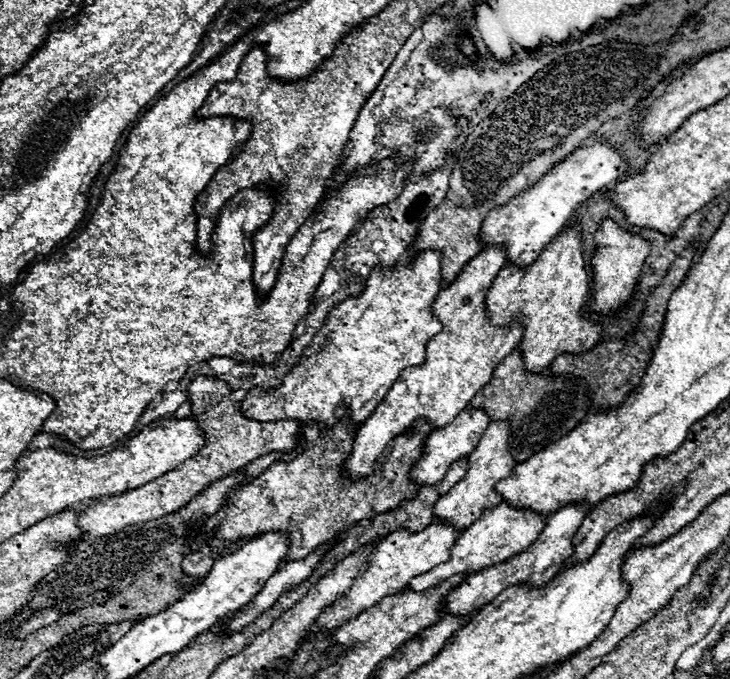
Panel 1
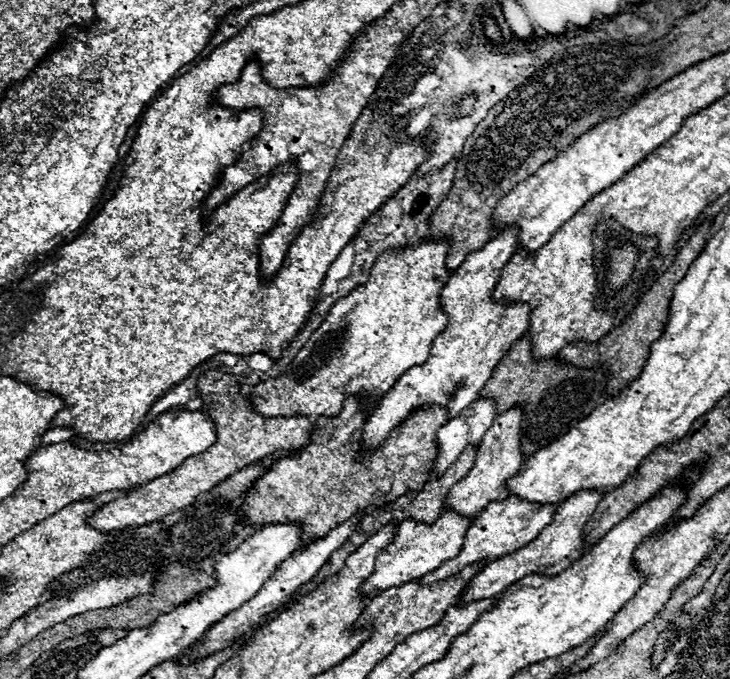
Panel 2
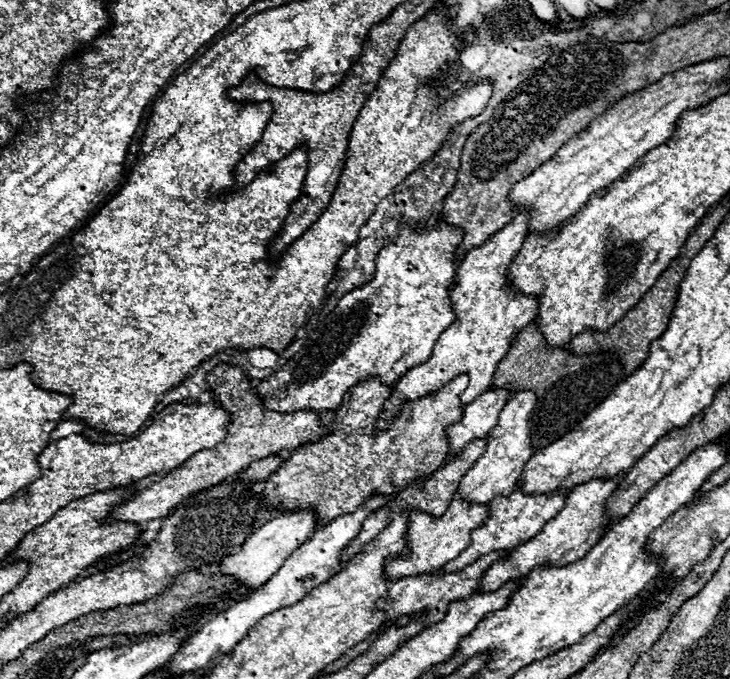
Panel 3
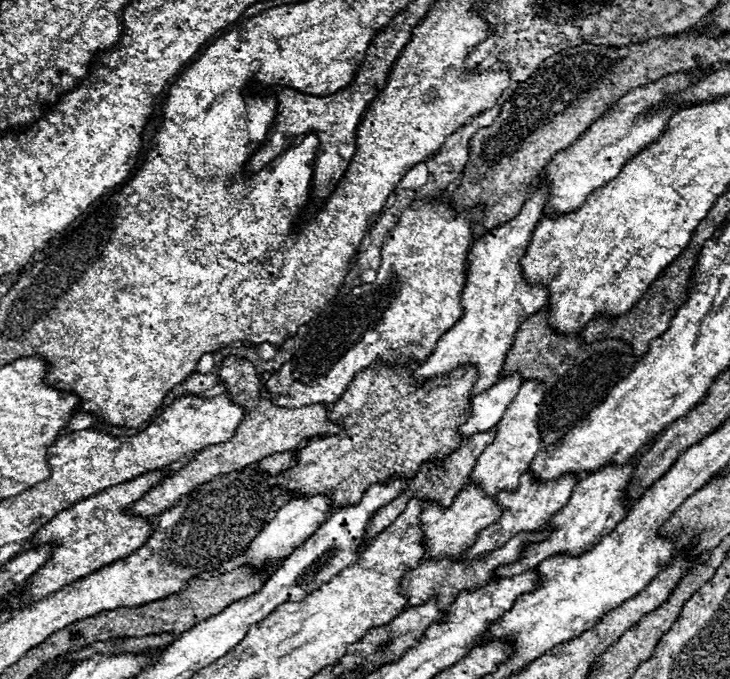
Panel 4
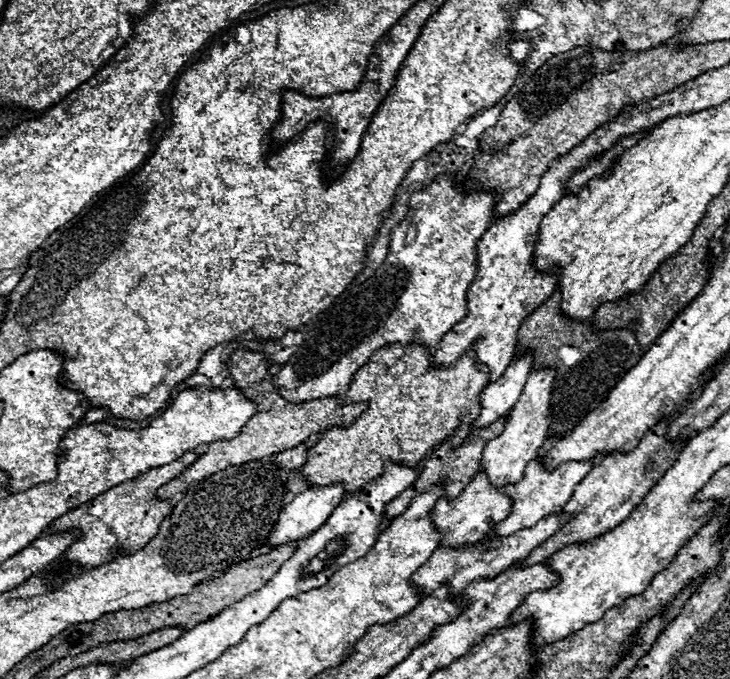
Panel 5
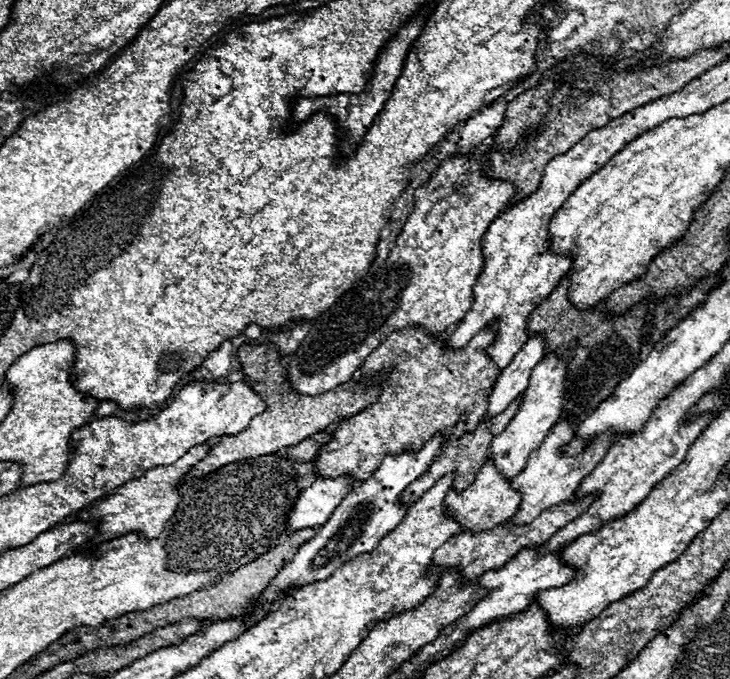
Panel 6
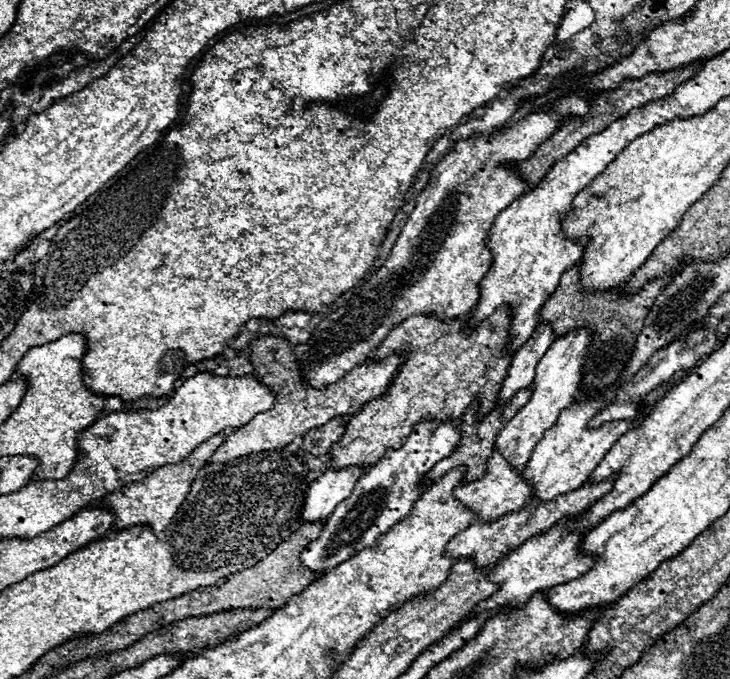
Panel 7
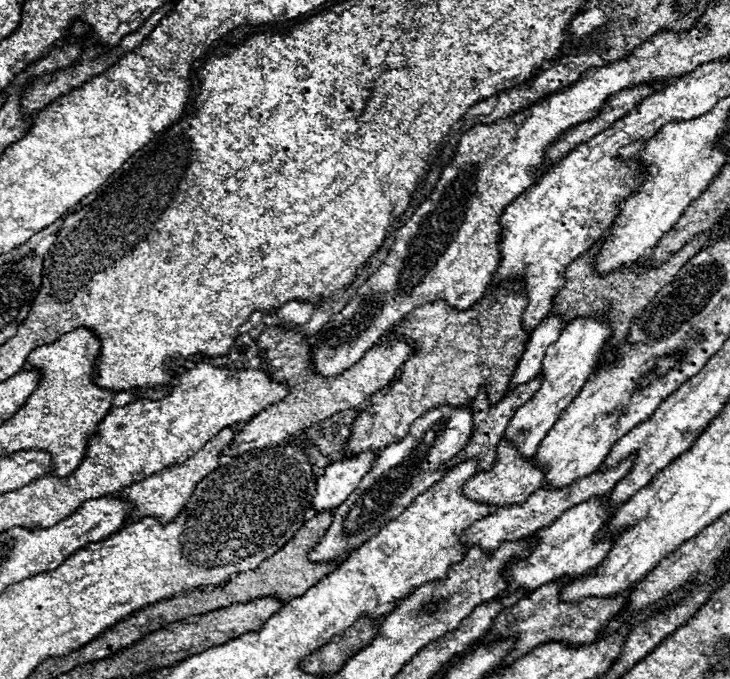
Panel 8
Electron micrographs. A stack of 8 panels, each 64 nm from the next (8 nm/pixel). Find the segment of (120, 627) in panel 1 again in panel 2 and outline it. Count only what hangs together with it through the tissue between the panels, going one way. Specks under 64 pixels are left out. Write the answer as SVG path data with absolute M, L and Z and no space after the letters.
M114 628L102 630L102 632L100 632L100 644L102 644L102 646L110 646L110 644L122 640L124 634L126 634L126 630L114 630Z

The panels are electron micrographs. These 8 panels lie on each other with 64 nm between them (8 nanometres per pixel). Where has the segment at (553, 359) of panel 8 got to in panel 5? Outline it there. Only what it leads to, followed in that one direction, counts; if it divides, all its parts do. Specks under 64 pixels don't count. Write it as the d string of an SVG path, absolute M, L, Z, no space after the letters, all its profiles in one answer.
M540 370L528 376L528 382L516 402L516 406L510 410L508 422L502 430L502 434L494 440L490 440L482 452L482 462L480 462L480 472L486 472L488 482L492 486L506 486L506 484L516 484L524 468L528 466L530 460L536 458L540 446L548 438L548 416L550 416L550 406L552 406L552 378L554 370Z

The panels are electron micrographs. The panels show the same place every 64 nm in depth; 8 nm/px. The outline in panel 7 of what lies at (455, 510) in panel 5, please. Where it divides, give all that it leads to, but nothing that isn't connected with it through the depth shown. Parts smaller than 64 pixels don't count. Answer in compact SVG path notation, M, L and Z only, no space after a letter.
M494 450L492 456L488 458L486 474L470 484L456 486L454 498L460 500L460 504L468 506L468 510L472 510L476 514L476 522L494 522L496 518L504 518L504 514L508 514L512 510L520 510L526 504L530 492L532 492L532 488L520 480L520 472L510 470L506 460Z

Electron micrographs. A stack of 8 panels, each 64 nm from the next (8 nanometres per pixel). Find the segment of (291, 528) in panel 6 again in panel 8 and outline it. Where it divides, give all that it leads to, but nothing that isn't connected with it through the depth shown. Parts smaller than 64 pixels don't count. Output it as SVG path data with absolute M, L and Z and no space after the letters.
M364 452L352 460L340 460L332 462L320 478L316 478L316 492L312 498L312 510L314 514L322 510L336 510L348 494L354 492L354 488L360 484L364 474L372 468L372 462L376 460L376 454Z

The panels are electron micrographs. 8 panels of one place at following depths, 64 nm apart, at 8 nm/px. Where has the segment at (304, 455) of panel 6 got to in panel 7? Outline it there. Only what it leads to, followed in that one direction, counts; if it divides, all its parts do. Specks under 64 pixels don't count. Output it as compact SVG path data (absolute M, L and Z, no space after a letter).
M342 416L342 418L334 418L330 422L326 422L318 430L308 432L304 436L302 450L308 452L308 454L312 454L312 456L324 456L324 454L328 454L328 450L332 448L332 444L342 438L344 426L346 426L346 418Z

